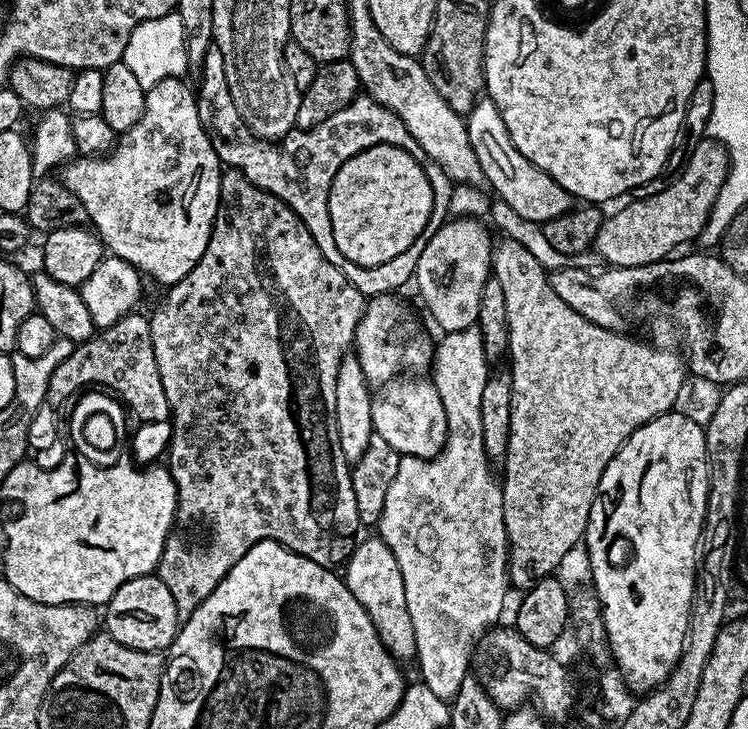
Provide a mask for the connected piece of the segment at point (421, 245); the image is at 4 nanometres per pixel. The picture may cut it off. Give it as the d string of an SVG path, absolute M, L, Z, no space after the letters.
M214 46L205 56L204 67L198 73L198 79L200 79L200 88L198 87L198 99L196 101L198 114L200 115L202 126L208 129L208 136L212 140L212 145L218 154L221 165L227 166L228 168L240 169L247 180L259 184L262 190L274 194L282 202L290 205L294 210L294 214L299 216L300 220L306 226L306 230L310 230L310 234L314 238L315 244L322 250L324 258L332 265L338 266L346 274L347 280L366 298L395 293L400 290L398 288L413 279L416 273L418 258L422 256L422 252L426 248L426 243L430 242L431 238L434 238L434 234L445 224L450 214L449 204L454 182L437 164L429 163L425 167L431 188L433 188L434 208L431 213L431 218L425 230L405 250L404 254L392 258L390 262L370 268L350 262L350 260L347 260L341 254L337 243L334 242L333 227L330 224L330 206L328 205L328 199L330 198L331 183L334 181L334 176L338 174L339 168L347 159L353 158L353 156L360 151L366 150L368 147L378 146L379 144L401 147L402 150L413 154L420 152L418 142L410 134L410 130L406 128L397 116L392 115L389 108L383 108L377 100L372 99L367 94L358 94L345 108L338 110L334 114L330 114L330 118L326 118L318 126L307 130L293 130L279 142L269 142L267 140L261 140L259 136L254 136L251 130L244 124L243 118L238 114L238 110L234 106L234 98L230 98L230 90L226 86L226 70L222 62L222 54Z

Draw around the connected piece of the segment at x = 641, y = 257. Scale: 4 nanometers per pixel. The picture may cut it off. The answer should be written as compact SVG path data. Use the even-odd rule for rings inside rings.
M700 138L695 141L692 153L680 172L680 177L671 184L665 183L664 189L645 200L629 199L625 208L620 208L616 213L609 215L596 235L595 251L600 251L600 256L605 265L613 268L633 268L643 264L654 264L657 260L671 257L679 244L695 241L708 223L708 215L712 212L714 202L722 190L728 177L728 152L720 143L711 138Z

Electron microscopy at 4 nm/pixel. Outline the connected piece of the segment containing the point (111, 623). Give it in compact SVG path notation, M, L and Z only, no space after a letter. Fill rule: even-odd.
M156 574L135 576L130 582L123 584L108 599L102 612L102 624L107 635L122 642L122 646L147 652L163 653L167 650L174 642L181 623L182 617L174 606L174 597L170 595L170 589Z

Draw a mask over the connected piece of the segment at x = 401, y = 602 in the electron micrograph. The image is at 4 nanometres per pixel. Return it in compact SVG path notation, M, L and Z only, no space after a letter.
M362 540L353 547L352 555L348 557L343 569L345 572L342 572L342 579L348 585L350 594L354 594L354 598L358 598L366 610L370 622L374 622L374 630L389 654L397 662L415 661L414 622L410 622L410 609L406 607L406 586L402 586L402 570L398 570L398 562L394 562L394 554L390 554L390 546L386 546L384 540Z

